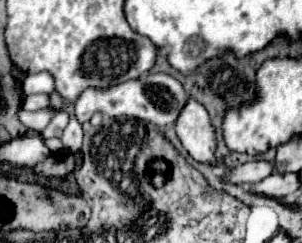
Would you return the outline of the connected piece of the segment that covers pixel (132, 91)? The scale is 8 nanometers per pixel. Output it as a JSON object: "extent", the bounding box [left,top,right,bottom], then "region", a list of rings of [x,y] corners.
{"extent":[76,73,188,127],"region":[[[156,73],[156,75],[142,75],[142,79],[132,79],[124,81],[120,85],[112,85],[106,89],[98,87],[88,87],[76,101],[76,119],[80,123],[90,121],[94,113],[102,113],[108,117],[134,117],[142,121],[150,121],[158,127],[164,127],[168,123],[174,123],[182,107],[186,105],[188,95],[182,87],[180,81],[176,81],[172,75],[166,73]]]}

